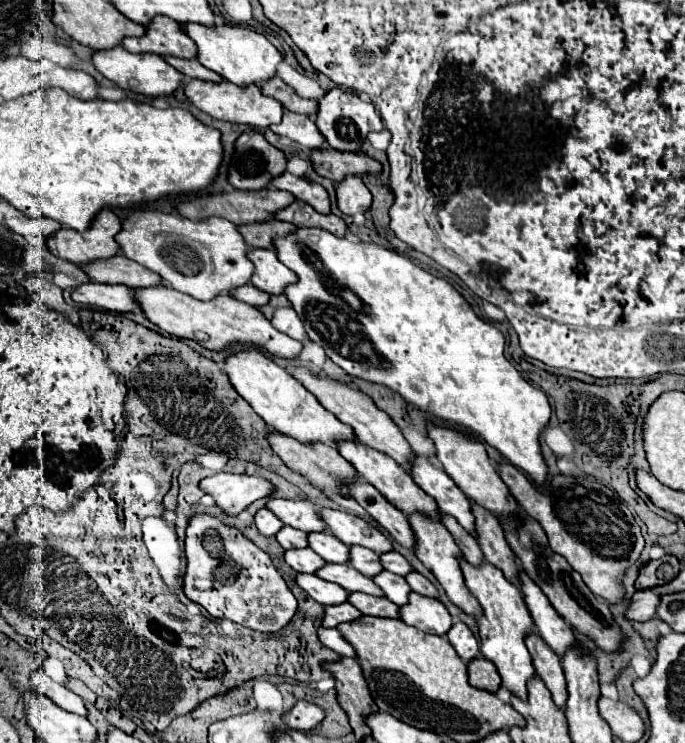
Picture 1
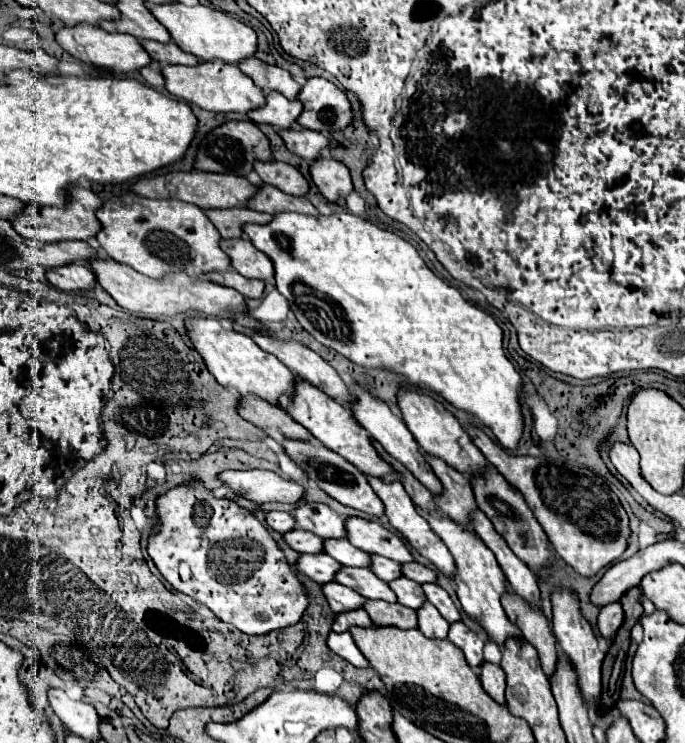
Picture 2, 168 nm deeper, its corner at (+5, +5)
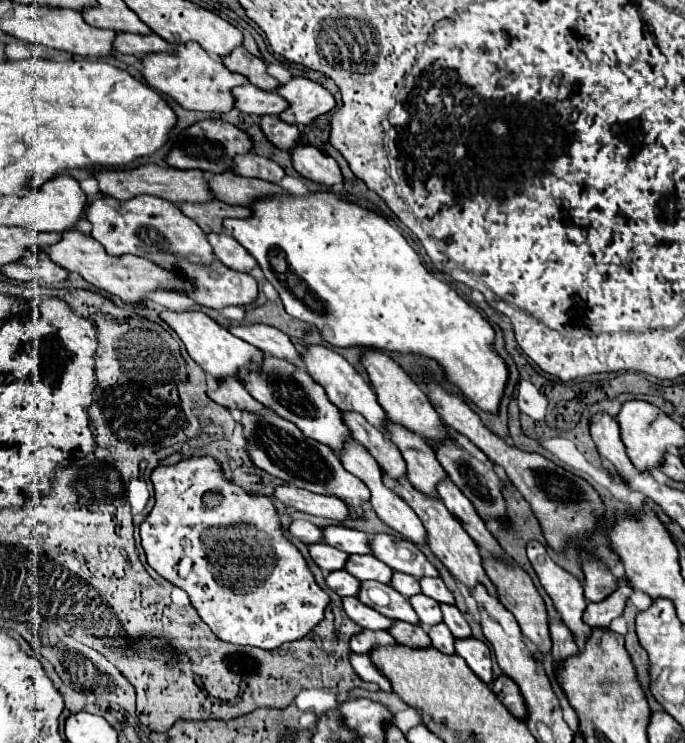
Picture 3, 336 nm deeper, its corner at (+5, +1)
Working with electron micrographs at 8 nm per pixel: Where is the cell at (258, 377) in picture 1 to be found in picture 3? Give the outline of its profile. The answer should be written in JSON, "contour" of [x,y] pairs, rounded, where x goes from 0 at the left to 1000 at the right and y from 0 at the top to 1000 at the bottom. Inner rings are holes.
{"contour":[[[236,419],[234,421],[236,432],[245,435],[257,451],[266,456],[266,462],[272,464],[272,472],[274,478],[298,497],[298,502],[309,505],[312,510],[321,510],[321,507],[347,507],[347,499],[350,497],[365,497],[365,499],[377,499],[380,497],[380,489],[382,489],[382,475],[368,467],[365,462],[342,454],[330,440],[318,437],[312,429],[307,429],[301,421],[295,419],[266,419],[266,421],[257,421],[257,419]],[[272,437],[286,437],[274,451],[272,451]]]}

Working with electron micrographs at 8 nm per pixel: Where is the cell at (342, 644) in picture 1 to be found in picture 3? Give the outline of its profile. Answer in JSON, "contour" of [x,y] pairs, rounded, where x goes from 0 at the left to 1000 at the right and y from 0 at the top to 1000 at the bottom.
{"contour":[[[511,879],[511,890],[514,890],[517,903],[520,903],[531,917],[549,919],[558,930],[572,930],[572,927],[569,927],[572,922],[569,922],[569,917],[566,917],[566,911],[561,911],[561,906],[537,887],[537,882]]]}

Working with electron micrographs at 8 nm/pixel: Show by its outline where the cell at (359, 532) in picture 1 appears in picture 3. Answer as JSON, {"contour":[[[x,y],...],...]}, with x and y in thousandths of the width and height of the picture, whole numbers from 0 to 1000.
{"contour":[[[549,720],[543,728],[543,744],[575,769],[601,774],[607,779],[642,777],[639,766],[622,752],[610,734],[593,725],[575,720]]]}

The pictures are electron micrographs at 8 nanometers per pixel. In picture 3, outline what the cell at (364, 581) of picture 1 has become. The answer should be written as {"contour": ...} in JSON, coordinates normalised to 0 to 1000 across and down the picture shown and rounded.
{"contour":[[[531,782],[526,790],[526,798],[523,798],[523,806],[531,814],[546,817],[549,822],[555,822],[558,828],[564,828],[575,836],[593,836],[601,841],[613,841],[613,833],[607,828],[607,822],[601,820],[599,809],[590,801],[584,801],[578,793],[572,793],[569,787]]]}

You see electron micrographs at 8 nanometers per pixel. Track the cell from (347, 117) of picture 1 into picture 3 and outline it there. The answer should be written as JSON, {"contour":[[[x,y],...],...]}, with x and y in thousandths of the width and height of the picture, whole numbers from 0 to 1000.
{"contour":[[[426,104],[420,112],[403,117],[403,125],[420,136],[420,149],[409,152],[409,160],[418,166],[426,166],[426,168],[429,166],[432,168],[453,168],[464,155],[479,152],[491,141],[482,122],[476,122],[470,114],[464,114],[447,104]]]}

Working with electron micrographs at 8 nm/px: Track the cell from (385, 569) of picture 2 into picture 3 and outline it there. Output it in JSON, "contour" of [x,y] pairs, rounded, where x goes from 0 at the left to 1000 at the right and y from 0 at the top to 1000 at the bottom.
{"contour":[[[575,771],[572,777],[572,790],[587,798],[590,803],[601,803],[601,801],[610,801],[613,798],[613,785],[607,777],[601,774],[590,774],[590,771]]]}

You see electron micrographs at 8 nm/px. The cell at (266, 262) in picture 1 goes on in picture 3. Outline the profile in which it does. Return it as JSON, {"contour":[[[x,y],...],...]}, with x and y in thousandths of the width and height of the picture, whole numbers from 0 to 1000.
{"contour":[[[307,314],[304,327],[309,330],[315,349],[321,349],[330,359],[353,367],[365,367],[374,359],[374,349],[333,314]]]}

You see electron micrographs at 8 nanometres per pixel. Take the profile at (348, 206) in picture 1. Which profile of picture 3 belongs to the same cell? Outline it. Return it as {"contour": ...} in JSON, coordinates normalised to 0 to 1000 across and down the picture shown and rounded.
{"contour":[[[432,195],[423,203],[426,211],[426,222],[429,227],[447,238],[455,241],[461,246],[467,246],[470,252],[491,252],[499,246],[499,233],[491,222],[491,217],[476,209],[473,203],[455,198],[455,195]]]}

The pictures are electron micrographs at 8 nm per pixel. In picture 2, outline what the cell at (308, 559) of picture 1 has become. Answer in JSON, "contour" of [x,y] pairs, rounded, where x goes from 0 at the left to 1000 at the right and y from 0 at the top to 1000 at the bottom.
{"contour":[[[435,747],[429,766],[453,779],[458,779],[461,785],[479,785],[488,782],[488,771],[496,766],[499,760],[491,758],[482,747]]]}

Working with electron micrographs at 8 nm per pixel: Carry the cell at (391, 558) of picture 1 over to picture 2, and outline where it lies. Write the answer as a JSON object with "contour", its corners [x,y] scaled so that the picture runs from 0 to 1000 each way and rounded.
{"contour":[[[587,758],[587,774],[607,782],[607,785],[634,785],[636,782],[636,771],[628,769],[625,763],[619,763],[616,758]]]}

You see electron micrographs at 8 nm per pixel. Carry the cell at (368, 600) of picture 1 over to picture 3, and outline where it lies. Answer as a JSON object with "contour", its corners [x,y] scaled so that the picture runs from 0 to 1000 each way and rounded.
{"contour":[[[578,836],[575,844],[566,852],[575,855],[575,860],[584,868],[593,868],[593,871],[601,871],[601,873],[622,873],[622,871],[631,868],[631,863],[625,860],[622,849],[613,841],[599,841],[599,838]]]}

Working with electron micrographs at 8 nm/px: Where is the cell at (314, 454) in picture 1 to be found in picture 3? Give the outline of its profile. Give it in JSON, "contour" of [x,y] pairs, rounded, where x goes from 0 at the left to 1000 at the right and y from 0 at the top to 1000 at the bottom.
{"contour":[[[318,510],[318,524],[315,526],[301,526],[309,540],[327,548],[345,548],[350,553],[368,553],[380,556],[385,548],[356,524],[356,518],[347,510]]]}

